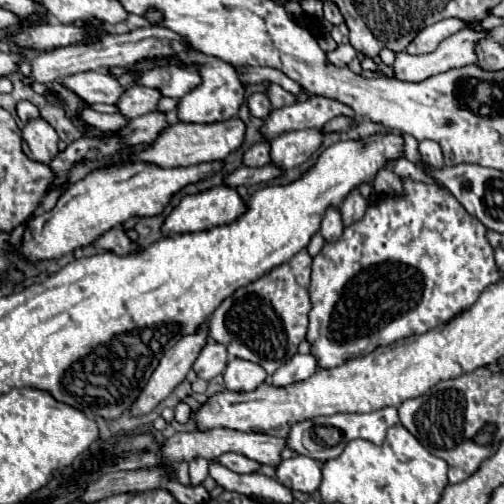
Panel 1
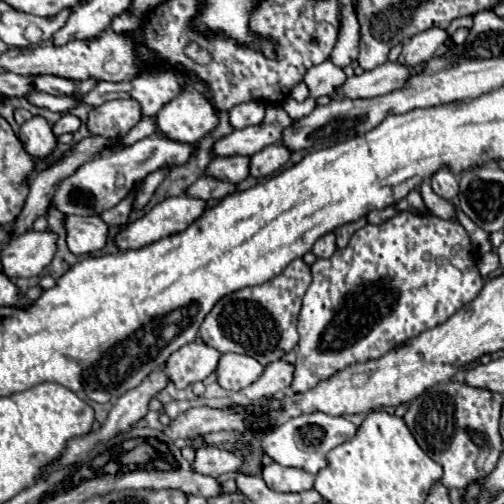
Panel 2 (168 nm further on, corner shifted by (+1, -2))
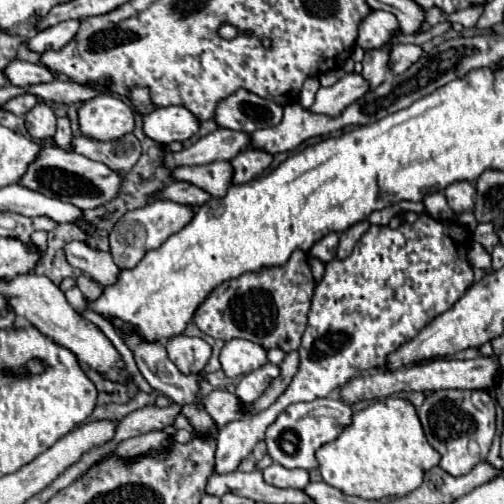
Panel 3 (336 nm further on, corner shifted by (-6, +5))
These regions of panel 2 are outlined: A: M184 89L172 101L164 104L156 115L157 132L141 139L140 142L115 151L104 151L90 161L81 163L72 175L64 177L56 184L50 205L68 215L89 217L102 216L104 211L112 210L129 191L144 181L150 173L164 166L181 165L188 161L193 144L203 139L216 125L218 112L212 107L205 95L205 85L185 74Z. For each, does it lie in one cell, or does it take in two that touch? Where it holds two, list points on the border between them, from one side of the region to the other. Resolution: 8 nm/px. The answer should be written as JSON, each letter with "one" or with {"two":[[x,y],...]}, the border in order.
{"A":{"two":[[157,132],[175,142],[192,144]]}}

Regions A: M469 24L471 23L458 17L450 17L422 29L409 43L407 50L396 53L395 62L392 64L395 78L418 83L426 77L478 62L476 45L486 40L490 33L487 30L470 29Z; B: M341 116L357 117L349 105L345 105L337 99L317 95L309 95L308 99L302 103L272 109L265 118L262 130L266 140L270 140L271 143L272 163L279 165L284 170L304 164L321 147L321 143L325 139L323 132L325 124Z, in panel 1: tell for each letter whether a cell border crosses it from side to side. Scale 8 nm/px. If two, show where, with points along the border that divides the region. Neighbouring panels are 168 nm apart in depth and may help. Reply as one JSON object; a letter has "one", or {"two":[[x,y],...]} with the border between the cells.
{"A":{"two":[[468,28],[457,30],[430,52],[411,54],[406,51]]},"B":{"two":[[322,128],[311,127],[286,130],[270,140]]}}

